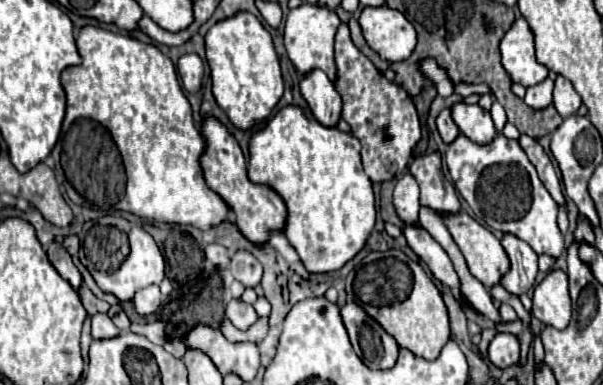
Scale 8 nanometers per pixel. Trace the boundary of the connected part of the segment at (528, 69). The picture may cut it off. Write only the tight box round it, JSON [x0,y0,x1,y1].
[501,17,549,87]

